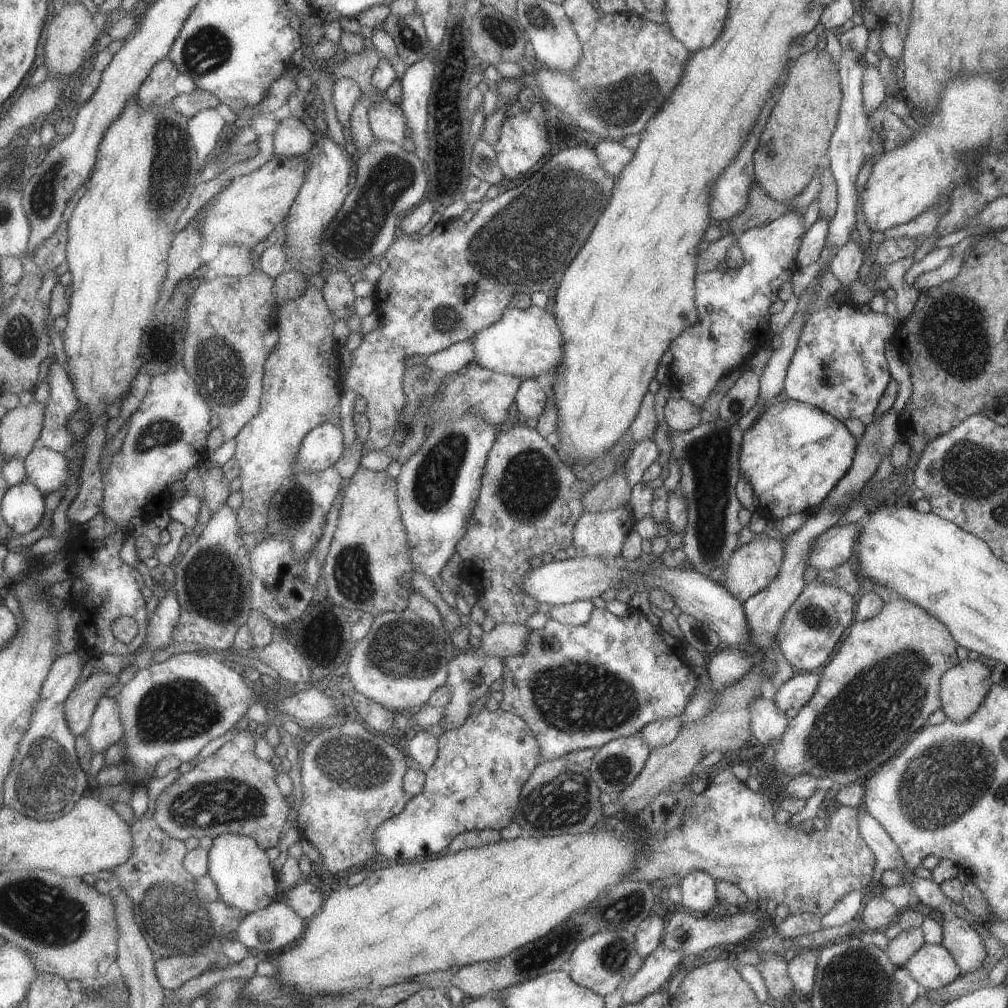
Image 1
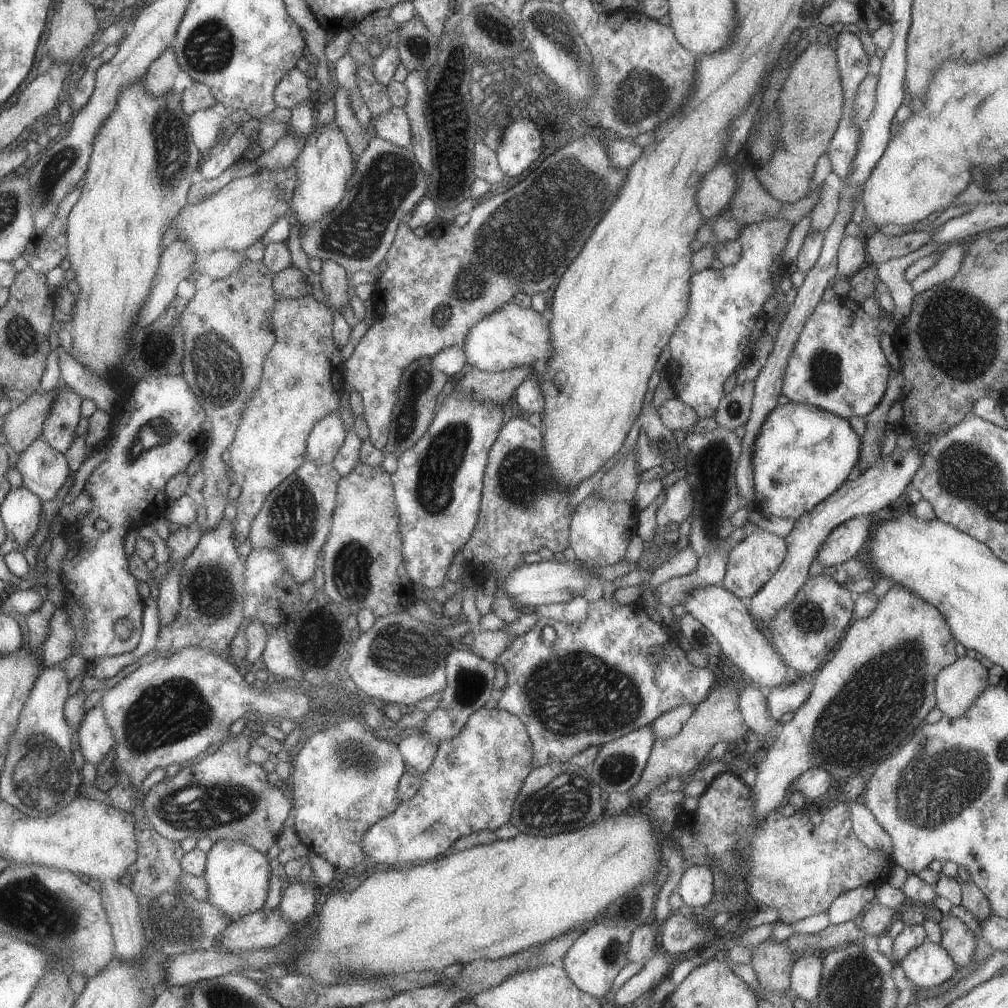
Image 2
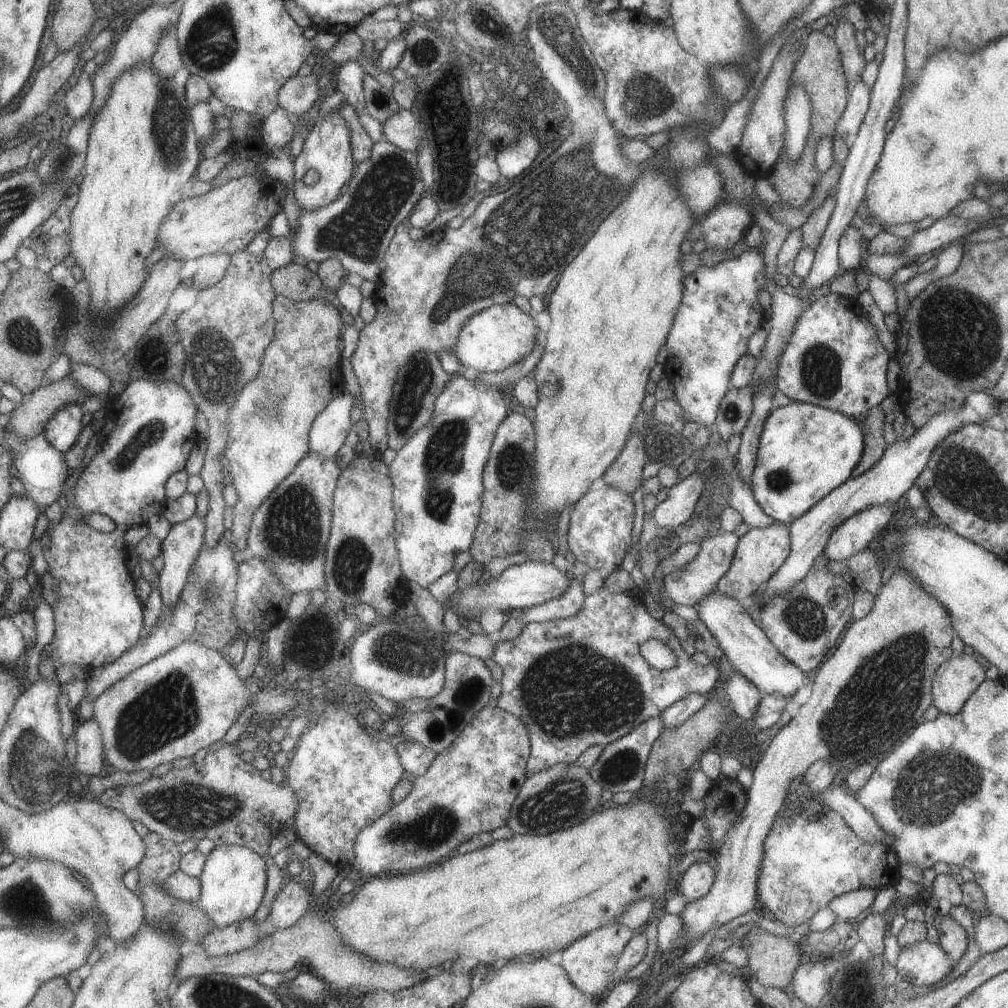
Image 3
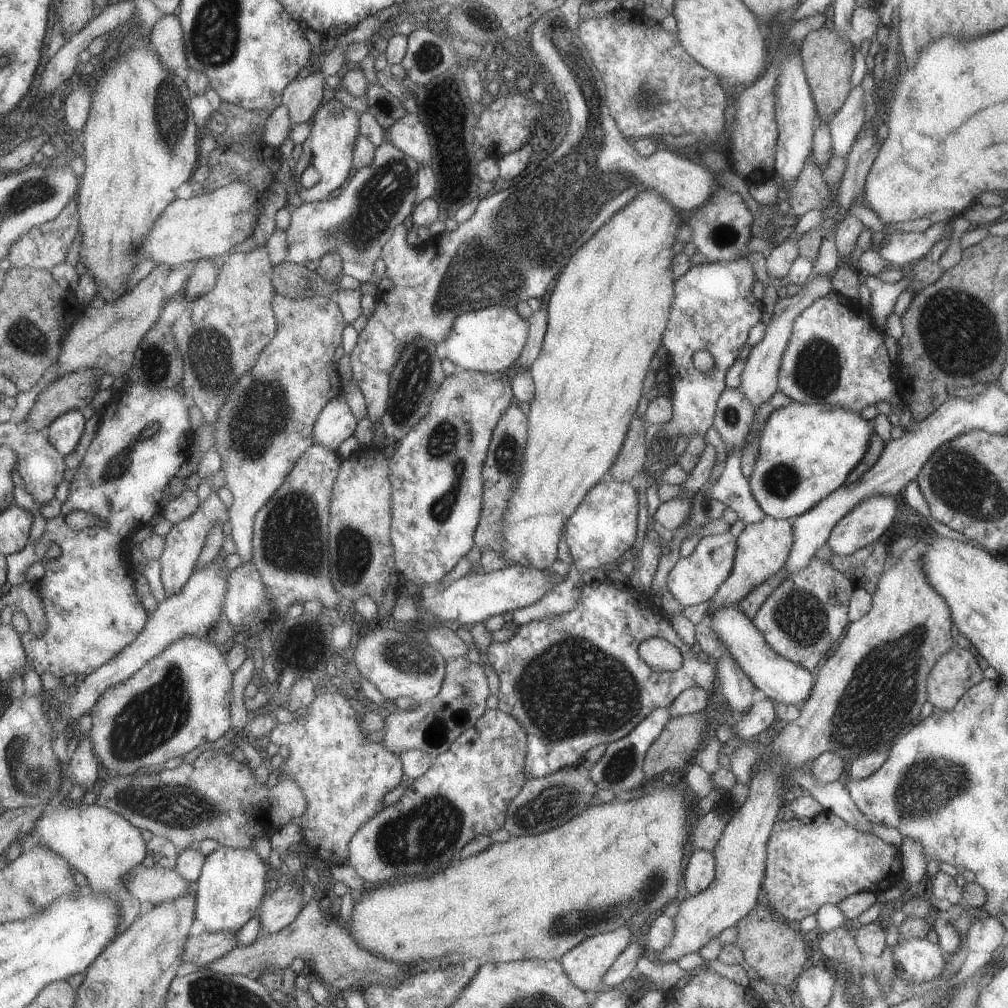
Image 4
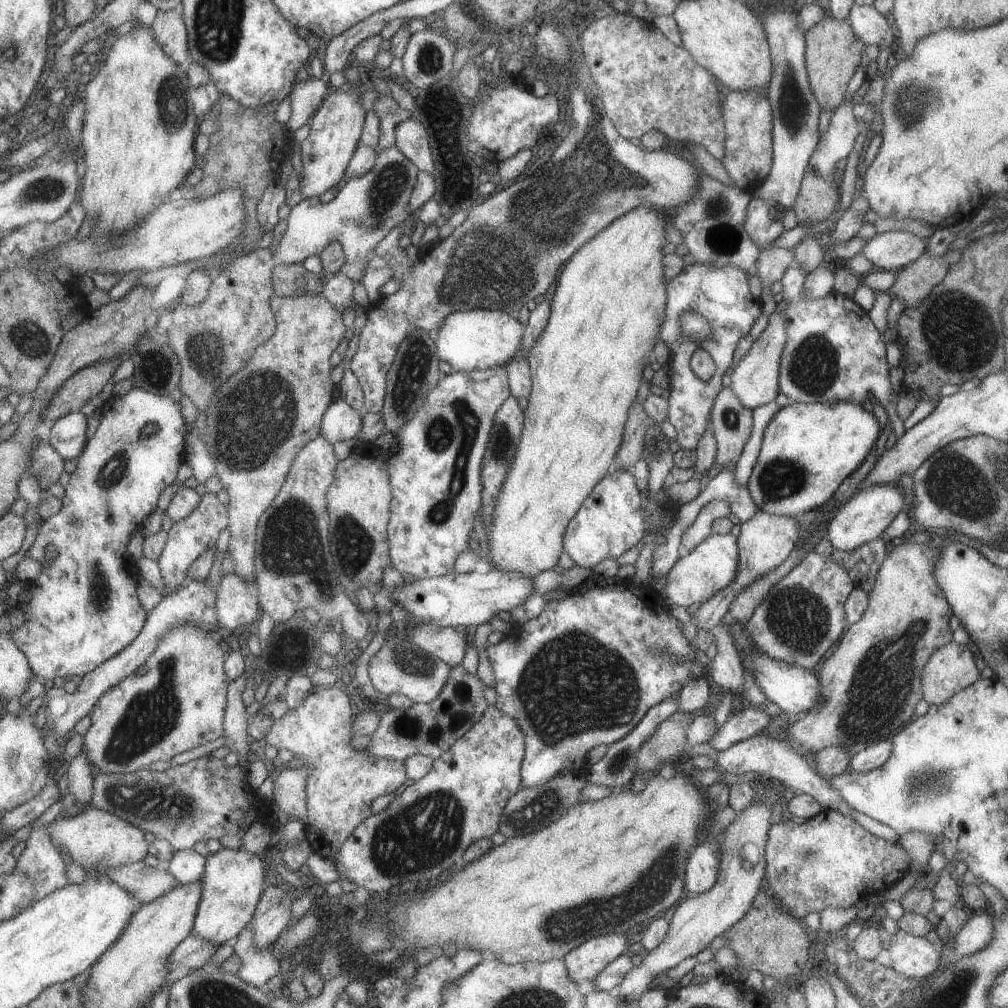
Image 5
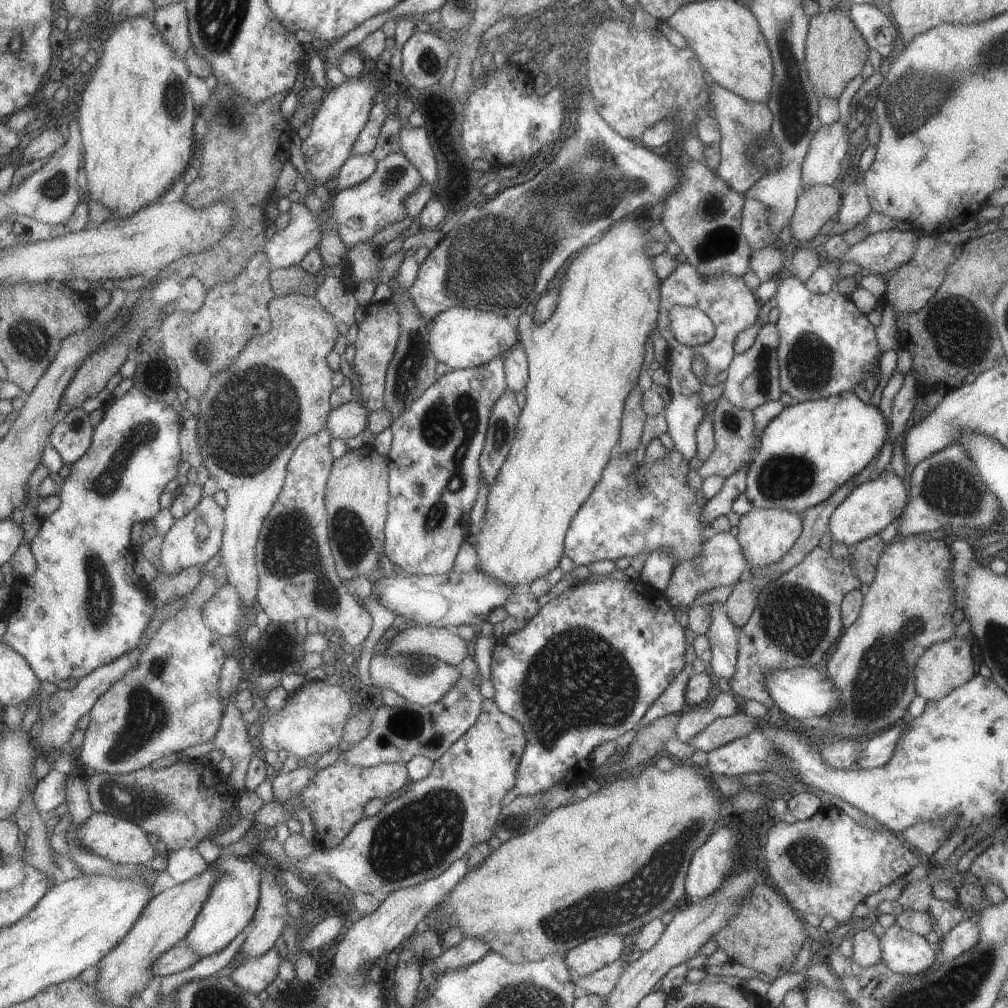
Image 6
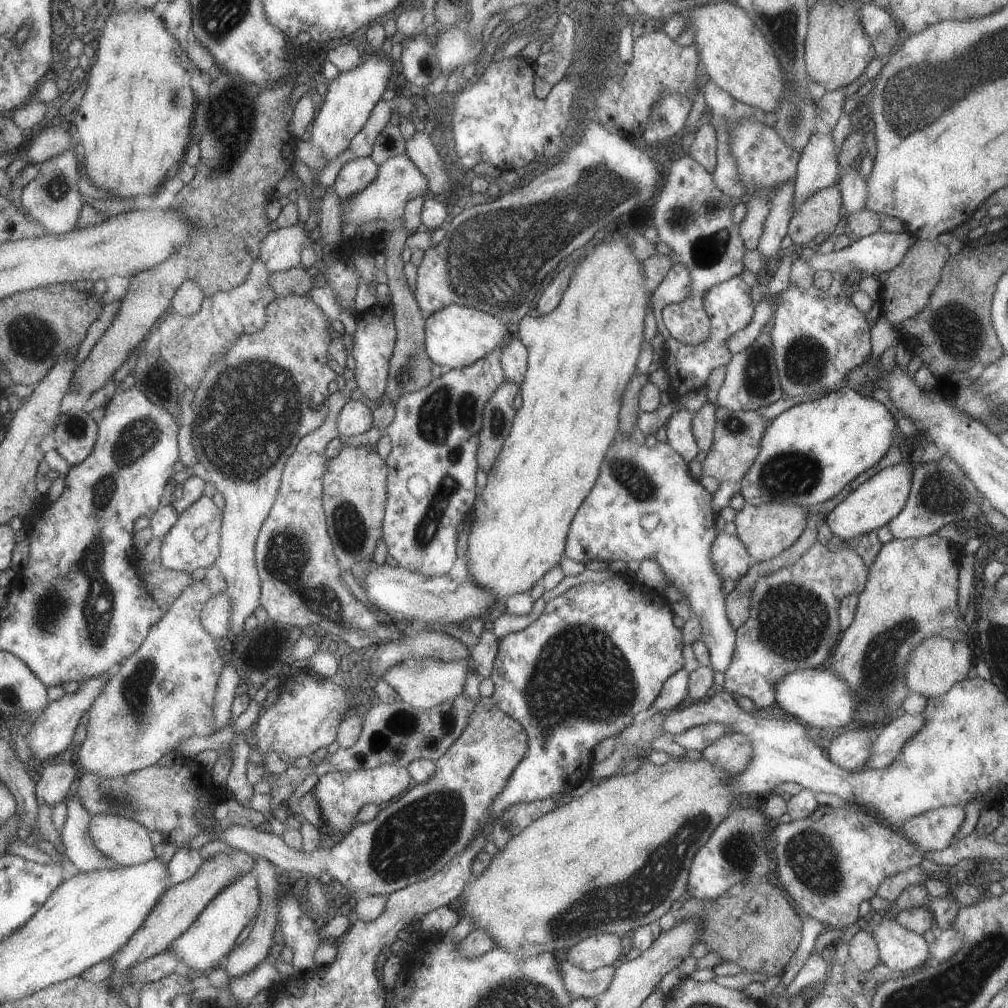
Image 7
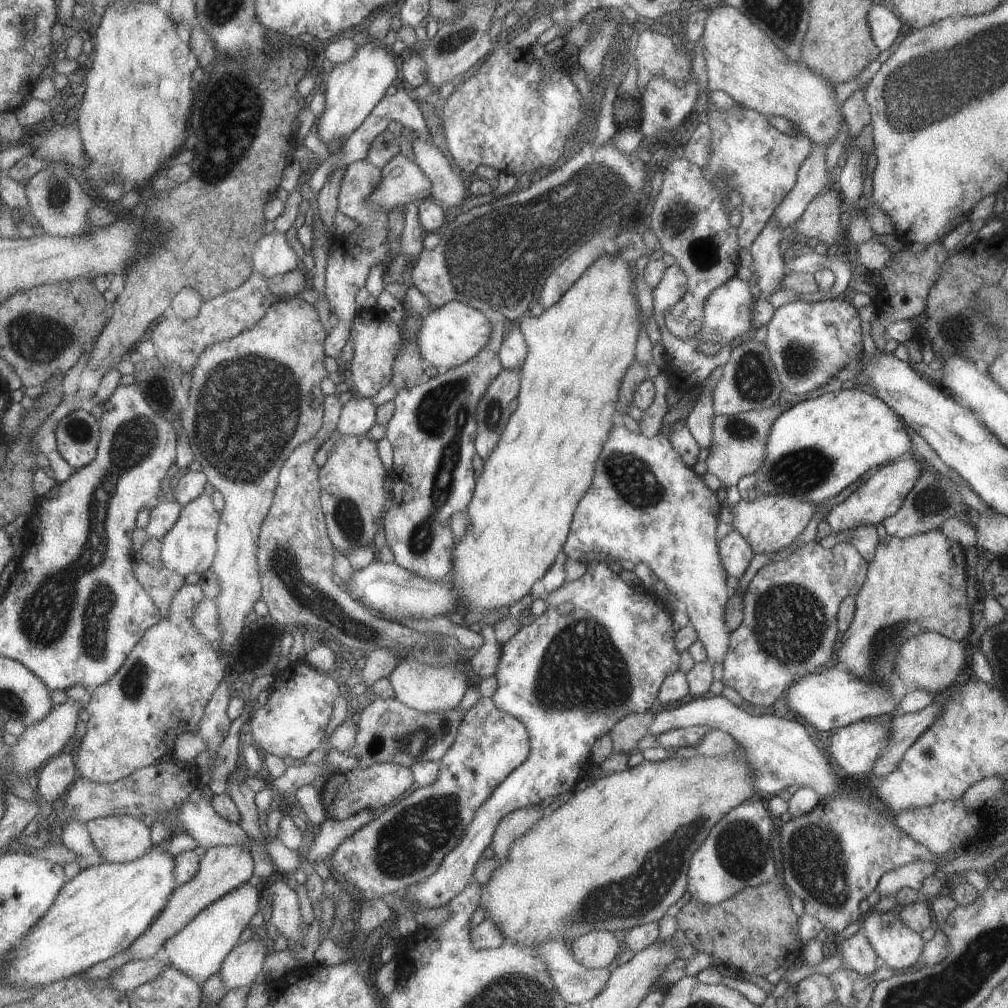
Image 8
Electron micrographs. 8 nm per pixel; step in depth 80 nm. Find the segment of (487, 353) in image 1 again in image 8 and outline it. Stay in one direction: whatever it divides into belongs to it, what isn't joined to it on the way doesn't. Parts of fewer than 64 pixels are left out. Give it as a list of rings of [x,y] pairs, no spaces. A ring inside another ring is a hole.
[[[459,301],[446,302],[423,316],[416,334],[419,354],[426,365],[433,365],[440,371],[467,362],[489,342],[491,327],[488,320],[481,311],[469,305]]]

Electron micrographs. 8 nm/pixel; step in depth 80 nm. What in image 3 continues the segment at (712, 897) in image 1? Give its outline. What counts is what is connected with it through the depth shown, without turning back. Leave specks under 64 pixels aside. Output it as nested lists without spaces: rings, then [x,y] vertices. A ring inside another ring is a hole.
[[[694,862],[674,883],[674,890],[679,890],[685,902],[690,903],[702,897],[711,888],[713,881],[713,868],[705,862]]]

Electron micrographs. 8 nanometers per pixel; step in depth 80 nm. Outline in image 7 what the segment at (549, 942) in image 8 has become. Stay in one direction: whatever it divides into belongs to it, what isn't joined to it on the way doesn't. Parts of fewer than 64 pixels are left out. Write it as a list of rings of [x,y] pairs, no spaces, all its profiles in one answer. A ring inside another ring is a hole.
[[[556,953],[556,955],[560,955],[560,957],[562,957],[560,960],[560,973],[564,982],[564,987],[569,991],[569,994],[572,996],[572,1000],[576,998],[598,998],[607,990],[607,987],[615,974],[616,965],[601,967],[600,969],[595,969],[589,972],[577,968],[571,961],[565,958],[564,954]]]

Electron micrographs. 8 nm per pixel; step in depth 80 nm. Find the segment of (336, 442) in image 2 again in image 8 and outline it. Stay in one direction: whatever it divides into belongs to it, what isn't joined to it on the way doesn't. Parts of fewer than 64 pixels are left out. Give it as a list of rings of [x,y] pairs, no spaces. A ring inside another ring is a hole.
[[[370,397],[343,399],[336,430],[341,435],[359,437],[375,424],[376,408]]]

